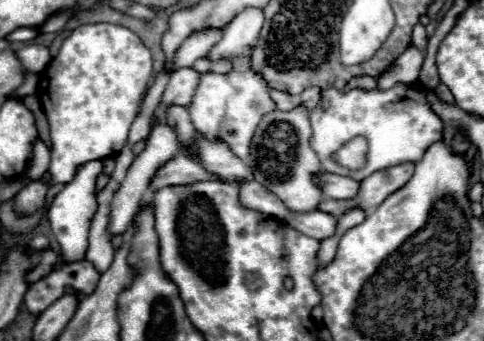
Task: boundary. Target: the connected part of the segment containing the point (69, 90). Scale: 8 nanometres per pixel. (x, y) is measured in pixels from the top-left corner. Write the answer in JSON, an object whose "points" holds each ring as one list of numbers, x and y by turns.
{"points":[[110,23,80,25,64,39,60,53,40,77,38,97,50,123,52,163,48,181,30,181,16,197,16,209,32,215,44,205,52,185,70,183,78,165,114,157,126,143,148,83,152,79,152,55,126,27]]}

